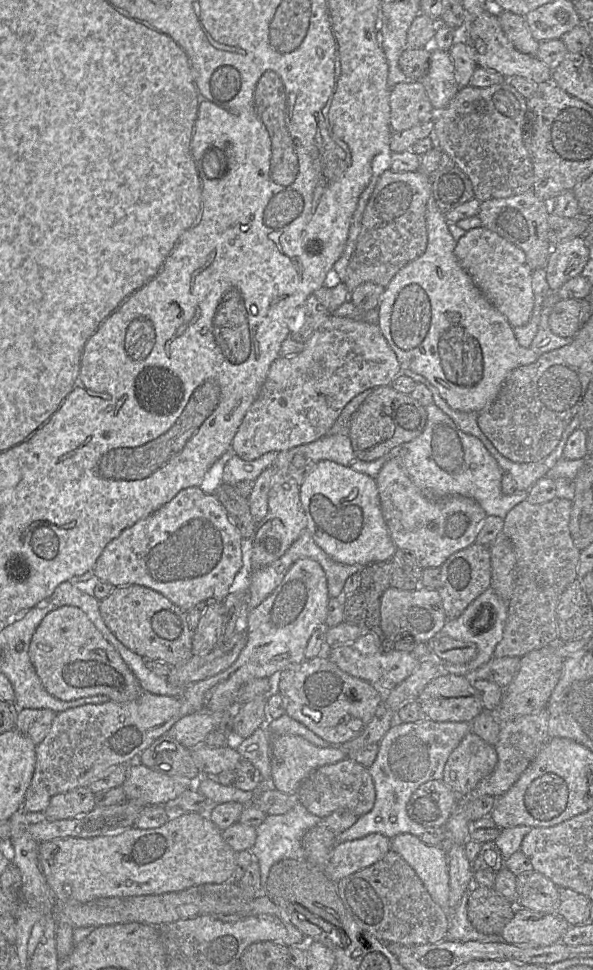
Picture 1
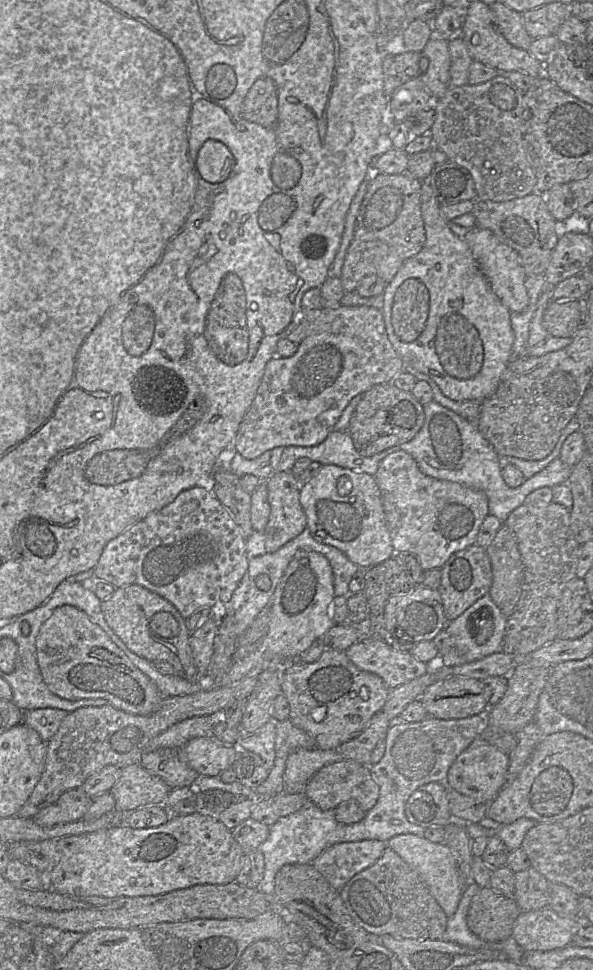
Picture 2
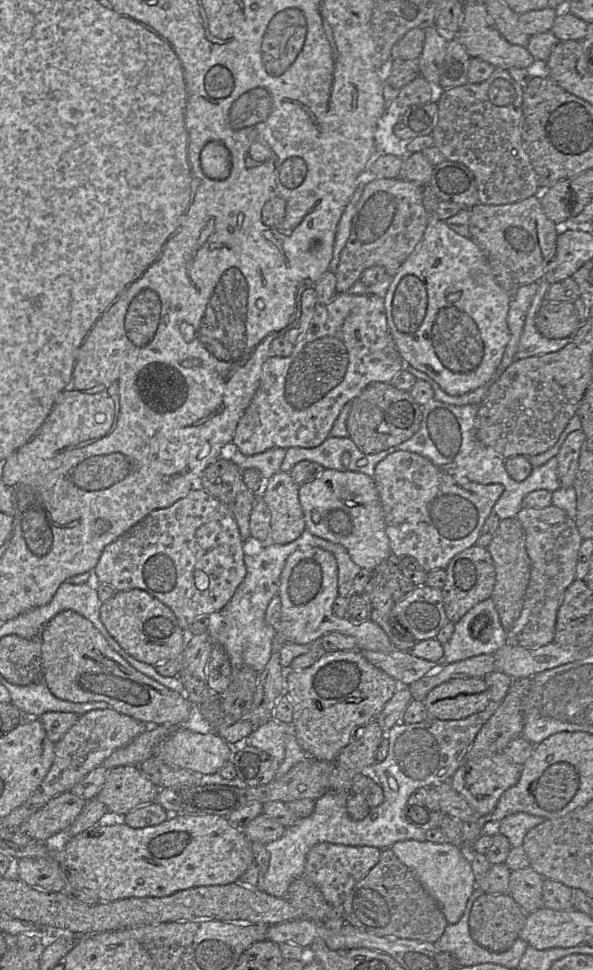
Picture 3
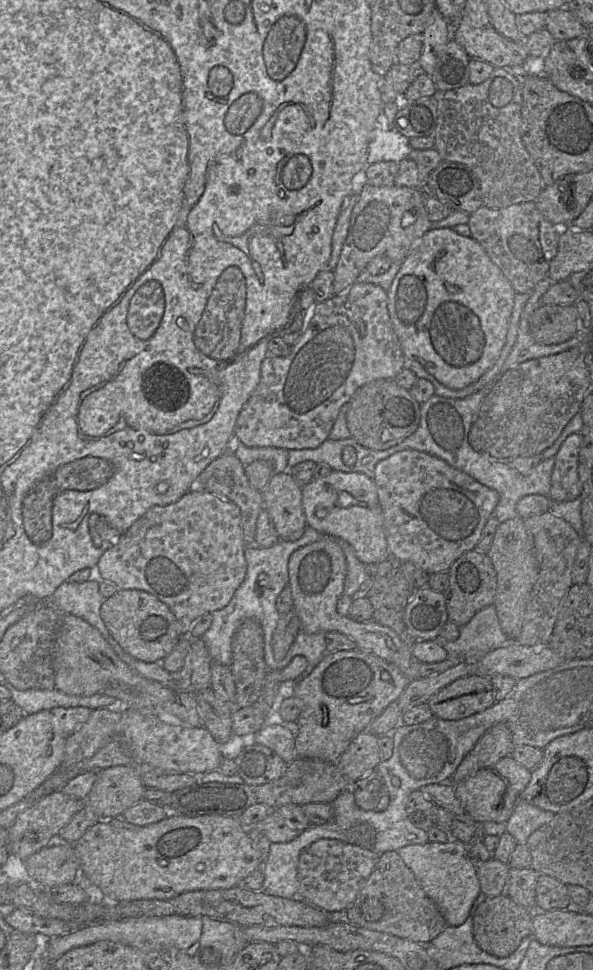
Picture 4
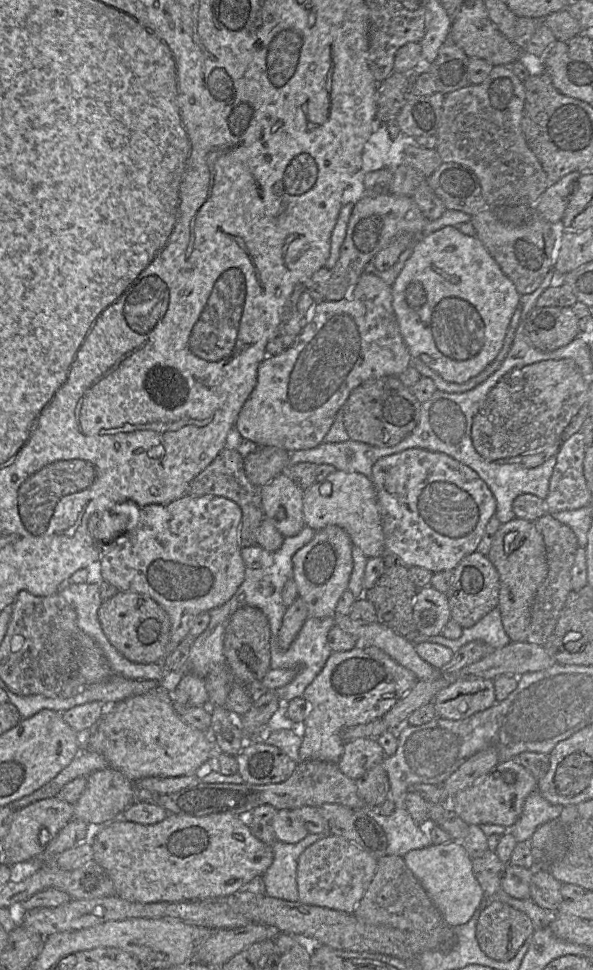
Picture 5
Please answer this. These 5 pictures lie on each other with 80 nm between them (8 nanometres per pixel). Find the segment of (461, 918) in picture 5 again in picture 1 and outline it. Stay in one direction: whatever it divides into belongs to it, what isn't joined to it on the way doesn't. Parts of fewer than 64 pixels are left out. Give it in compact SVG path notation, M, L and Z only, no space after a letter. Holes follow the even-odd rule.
M412 834L391 839L391 850L398 853L416 872L432 899L449 912L448 857L441 846L429 846Z

